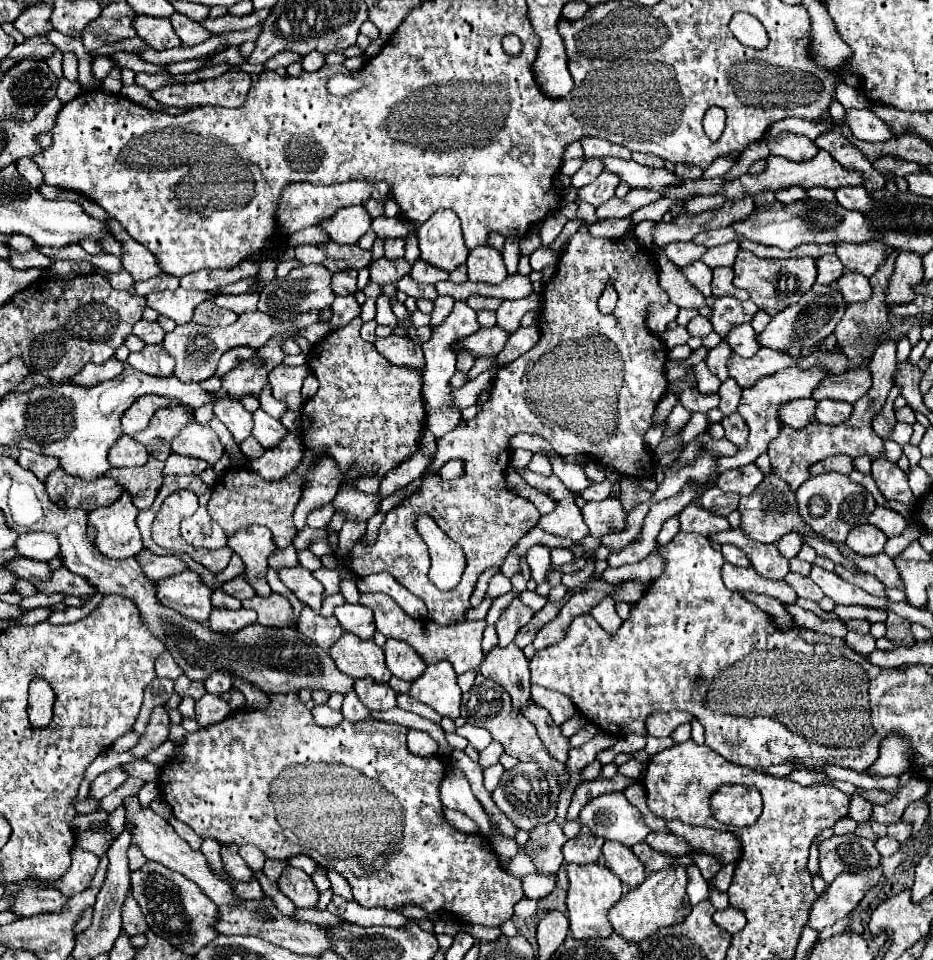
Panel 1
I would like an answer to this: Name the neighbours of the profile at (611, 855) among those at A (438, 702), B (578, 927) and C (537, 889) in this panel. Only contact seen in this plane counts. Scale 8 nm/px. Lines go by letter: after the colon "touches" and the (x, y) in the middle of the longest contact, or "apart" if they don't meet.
A: apart
B: touches (614, 873)
C: apart

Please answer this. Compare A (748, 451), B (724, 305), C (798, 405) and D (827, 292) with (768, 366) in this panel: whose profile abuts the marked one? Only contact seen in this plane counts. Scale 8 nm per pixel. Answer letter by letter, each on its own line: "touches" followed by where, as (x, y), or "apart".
A: touches (770, 375)
B: apart
C: apart
D: touches (789, 353)

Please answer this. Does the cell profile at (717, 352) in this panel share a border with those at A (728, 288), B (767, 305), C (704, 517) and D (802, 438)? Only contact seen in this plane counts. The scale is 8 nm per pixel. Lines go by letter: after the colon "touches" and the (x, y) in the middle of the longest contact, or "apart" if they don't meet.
A: apart
B: apart
C: apart
D: apart

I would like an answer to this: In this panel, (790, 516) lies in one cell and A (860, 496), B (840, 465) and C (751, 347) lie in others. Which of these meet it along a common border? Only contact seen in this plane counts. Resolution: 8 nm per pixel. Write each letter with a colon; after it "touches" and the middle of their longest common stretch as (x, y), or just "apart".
A: touches (802, 517)
B: apart
C: apart

